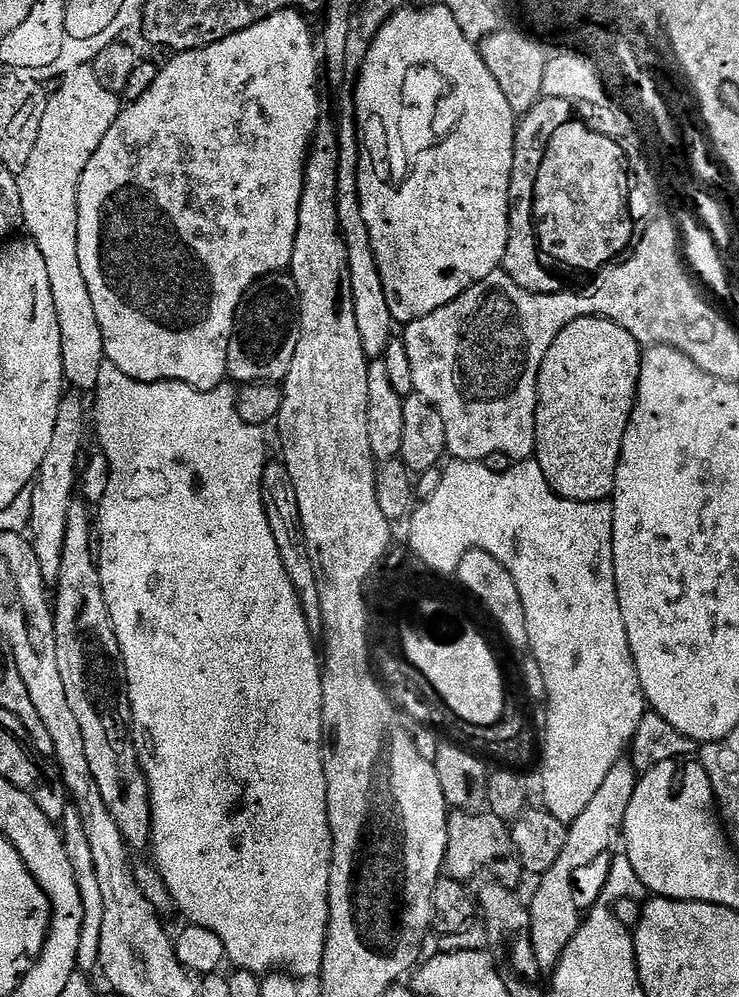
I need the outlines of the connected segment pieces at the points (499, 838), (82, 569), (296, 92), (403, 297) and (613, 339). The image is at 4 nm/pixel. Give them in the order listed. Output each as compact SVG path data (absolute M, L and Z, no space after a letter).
M451 811L448 817L447 854L444 856L445 873L454 880L472 882L476 876L489 873L491 879L507 889L517 891L524 879L524 871L516 856L509 823L496 815Z
M73 502L70 512L66 514L66 546L62 550L62 570L58 570L54 585L54 615L58 671L62 673L62 686L66 686L70 710L74 710L74 718L78 718L78 726L82 730L82 743L86 746L86 762L90 762L90 774L94 774L98 794L102 794L102 802L106 802L110 814L114 814L114 822L118 822L118 830L122 830L129 849L133 853L140 852L143 848L145 851L152 842L152 803L148 793L148 779L136 752L122 650L118 646L110 610L106 606L106 594L102 594L98 556L94 551L94 512L84 502Z
M296 10L275 12L273 16L259 20L254 26L250 26L238 34L230 34L210 46L189 52L175 53L170 64L157 71L154 86L150 86L150 90L146 90L146 94L142 94L142 98L125 103L121 107L115 122L110 126L110 130L106 130L106 138L102 138L98 150L94 150L94 158L90 158L90 162L86 162L86 170L82 174L78 190L78 266L82 266L82 278L86 278L86 286L90 290L90 302L94 302L94 314L98 318L98 326L102 326L104 354L107 363L118 366L118 370L122 370L122 374L126 374L130 378L141 380L147 384L157 384L160 380L173 380L179 384L196 388L199 392L209 392L218 387L219 384L225 383L228 376L228 347L234 330L236 311L246 294L246 290L255 280L261 280L262 277L269 276L272 272L283 272L292 263L294 238L298 234L298 210L304 189L304 163L308 161L312 138L316 135L316 126L321 119L320 92L316 89L316 79L320 80L322 76L322 68L318 63L318 48L315 43L312 45L312 32L308 29L307 22L300 16L303 15Z
M436 2L436 4L430 5L429 8L411 8L411 6L405 6L393 13L382 28L378 30L378 34L366 54L364 63L358 69L358 75L360 77L356 80L354 99L356 101L356 129L360 135L358 194L362 202L362 218L366 218L366 230L370 230L370 246L374 246L374 258L378 262L378 274L382 274L382 286L386 290L386 306L390 306L390 314L397 325L407 326L418 318L426 318L426 314L434 314L434 310L438 310L442 306L454 302L454 298L458 298L470 286L482 282L482 278L486 278L491 272L497 271L503 265L504 255L506 254L506 238L508 237L510 170L514 167L514 146L516 145L518 116L517 113L510 110L510 102L506 102L506 94L502 94L501 88L498 87L498 82L494 82L494 74L490 74L490 70L486 70L486 62L482 58L479 47L468 39L468 35L462 30L462 26L458 26L458 22L454 22L454 14L450 14L450 10L446 10L446 6L442 2Z
M583 316L558 338L542 362L536 403L536 450L534 459L542 466L546 482L564 500L592 502L609 499L616 485L620 451L632 407L636 405L636 387L640 381L641 344L622 326L600 316Z

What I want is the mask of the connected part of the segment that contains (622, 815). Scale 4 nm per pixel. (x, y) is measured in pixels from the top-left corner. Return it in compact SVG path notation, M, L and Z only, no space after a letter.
M621 758L614 766L614 770L610 770L610 774L606 774L601 788L594 794L594 798L590 798L590 803L586 805L586 810L582 810L582 814L578 814L576 821L568 825L566 846L562 846L562 854L558 854L558 862L554 862L554 866L550 866L550 870L546 870L543 876L539 877L537 884L540 885L537 886L532 900L530 899L528 913L530 914L530 938L534 942L534 958L538 958L538 966L541 973L551 974L555 972L558 962L562 958L562 950L566 950L570 938L574 936L580 925L582 913L586 908L586 903L584 904L583 900L584 892L580 889L584 884L583 876L604 855L607 857L613 851L611 848L615 844L617 847L624 831L624 819L626 818L626 810L630 806L630 798L634 798L637 779L638 773L635 766L628 758Z

